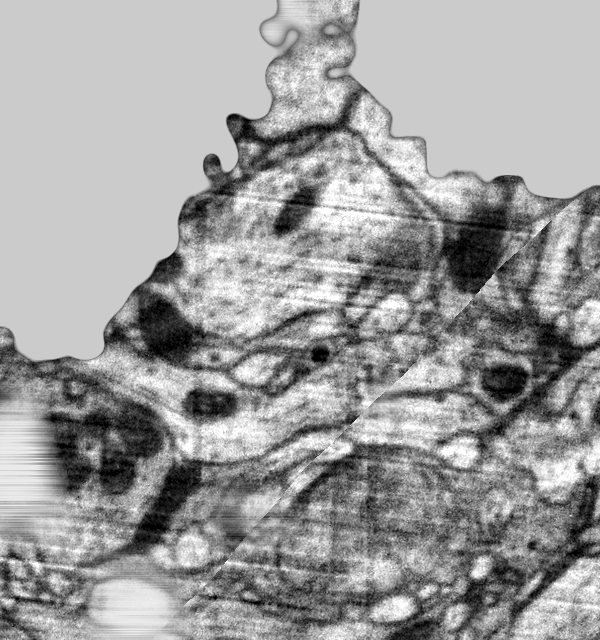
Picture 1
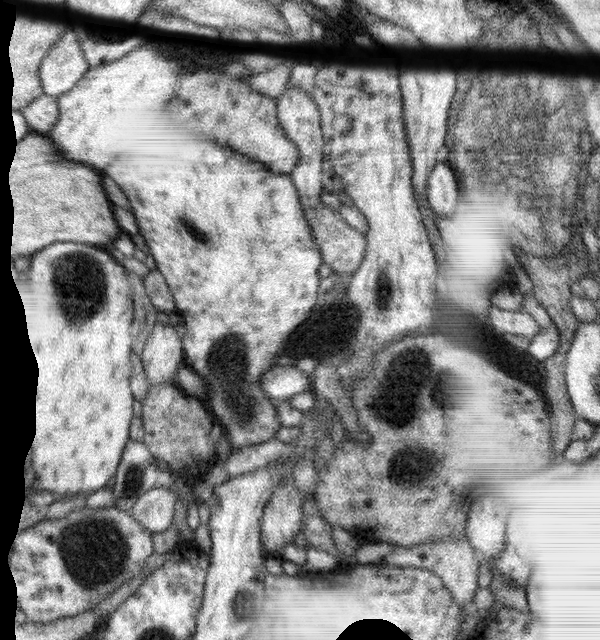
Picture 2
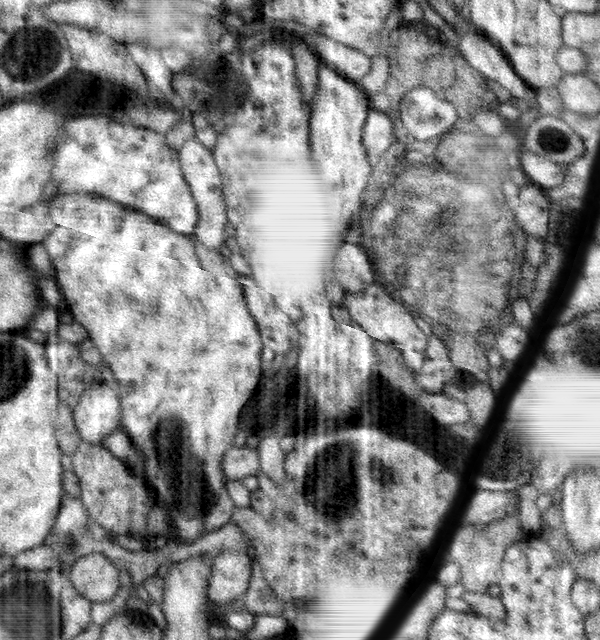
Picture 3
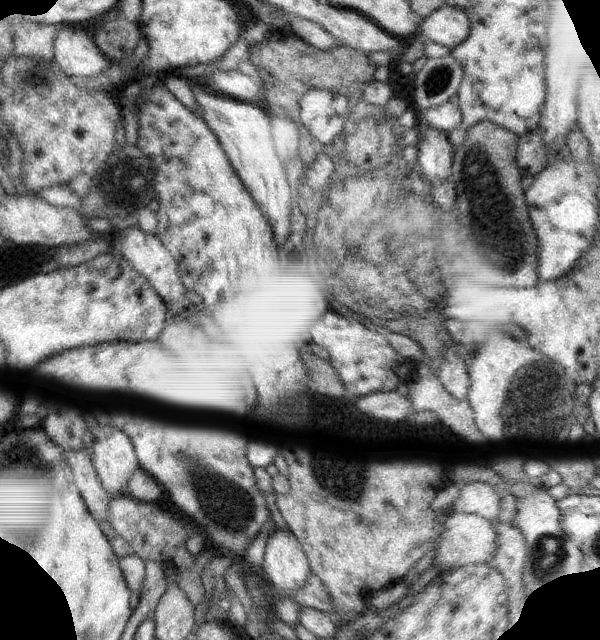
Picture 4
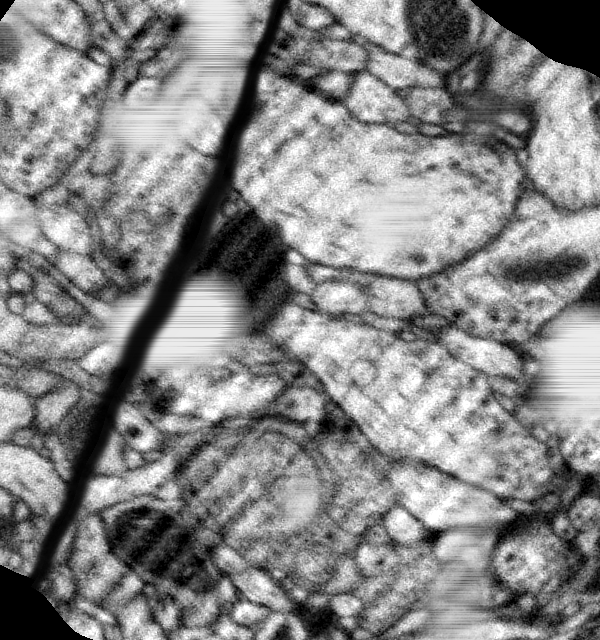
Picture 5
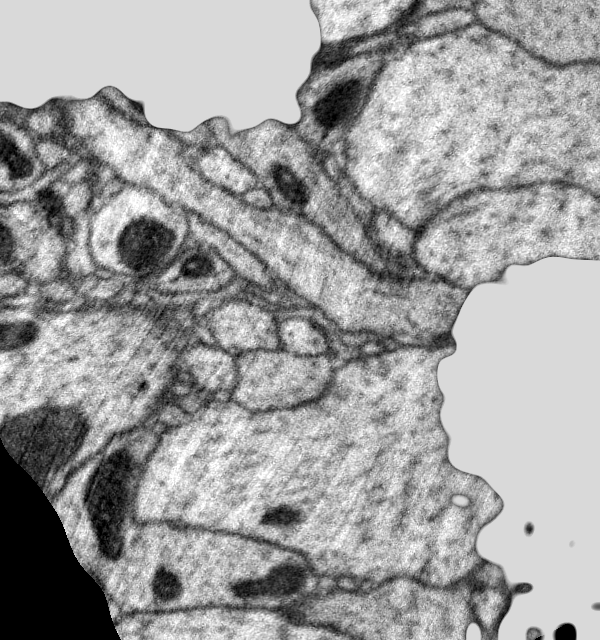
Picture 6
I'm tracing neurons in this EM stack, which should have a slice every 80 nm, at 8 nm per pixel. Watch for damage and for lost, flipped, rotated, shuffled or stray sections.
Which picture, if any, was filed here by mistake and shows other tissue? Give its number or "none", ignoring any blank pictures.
6

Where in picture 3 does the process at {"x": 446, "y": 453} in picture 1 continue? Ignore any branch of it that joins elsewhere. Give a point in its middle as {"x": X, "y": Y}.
{"x": 377, "y": 134}

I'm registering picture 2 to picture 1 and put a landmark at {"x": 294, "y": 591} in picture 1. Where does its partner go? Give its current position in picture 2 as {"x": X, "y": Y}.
{"x": 577, "y": 240}

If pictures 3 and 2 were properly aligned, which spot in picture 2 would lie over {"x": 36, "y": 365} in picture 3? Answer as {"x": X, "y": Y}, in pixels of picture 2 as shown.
{"x": 109, "y": 287}

